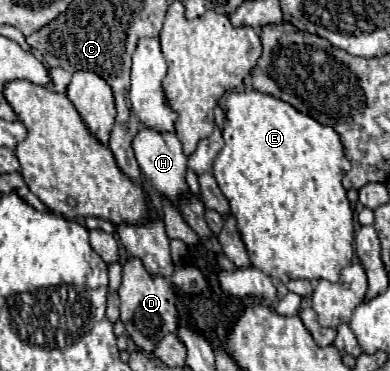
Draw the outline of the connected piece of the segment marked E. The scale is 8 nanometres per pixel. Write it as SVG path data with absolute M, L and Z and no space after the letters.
M258 90L232 92L226 100L224 148L214 160L214 178L222 194L230 202L230 210L238 220L238 230L248 248L252 264L270 278L282 282L294 278L306 280L338 280L340 270L354 256L354 224L352 204L342 186L344 174L350 170L342 140L332 126L320 124L308 114L298 112L292 104Z

